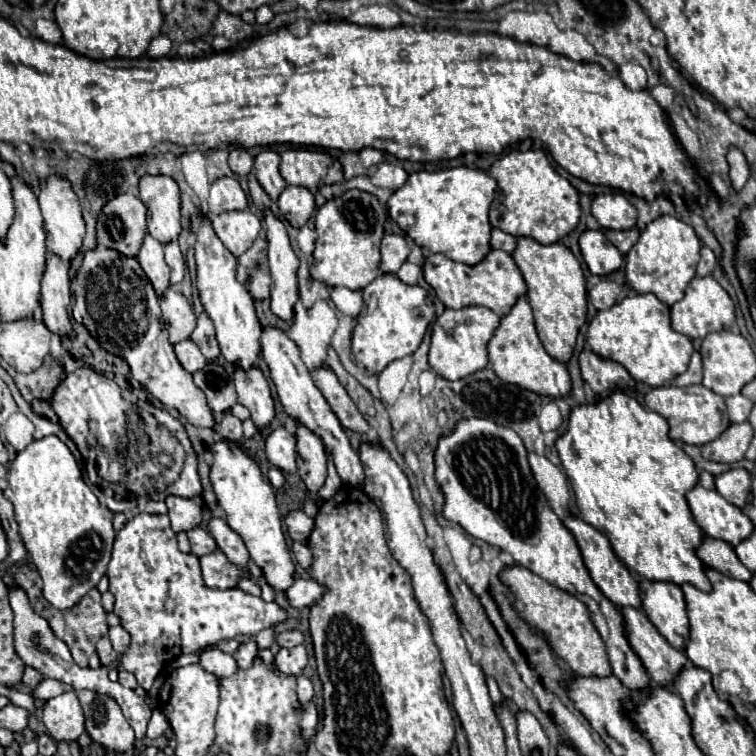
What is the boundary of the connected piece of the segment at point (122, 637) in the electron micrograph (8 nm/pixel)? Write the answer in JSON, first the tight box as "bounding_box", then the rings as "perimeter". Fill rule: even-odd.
{"bounding_box":[110,625,130,655],"perimeter":[[[120,625],[118,627],[110,627],[110,641],[114,645],[114,651],[118,655],[122,655],[122,653],[126,653],[126,649],[130,645],[130,635]]]}

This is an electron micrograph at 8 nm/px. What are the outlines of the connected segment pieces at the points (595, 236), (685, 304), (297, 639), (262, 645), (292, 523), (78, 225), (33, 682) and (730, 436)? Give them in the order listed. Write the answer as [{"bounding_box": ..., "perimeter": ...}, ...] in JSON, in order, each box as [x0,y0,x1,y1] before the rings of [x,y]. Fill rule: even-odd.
[{"bounding_box":[580,231,622,277],"perimeter":[[[584,231],[580,235],[580,249],[588,269],[594,275],[606,277],[622,267],[620,251],[606,239],[602,231]]]},{"bounding_box":[670,277,736,339],"perimeter":[[[694,277],[686,289],[684,299],[674,303],[670,307],[670,311],[672,311],[670,315],[672,315],[674,331],[678,331],[690,339],[704,339],[710,331],[728,331],[736,323],[734,301],[728,295],[728,291],[722,289],[714,277]]]},{"bounding_box":[276,631,304,647],"perimeter":[[[282,631],[282,633],[276,635],[276,643],[280,647],[296,647],[302,641],[304,641],[304,637],[302,637],[300,631]]]},{"bounding_box":[254,627,275,650],"perimeter":[[[273,627],[264,629],[254,637],[260,650],[270,648],[275,640],[275,630]]]},{"bounding_box":[286,511,314,541],"perimeter":[[[290,511],[286,517],[288,535],[292,541],[306,541],[310,537],[310,531],[314,529],[314,521],[304,511]]]},{"bounding_box":[38,175,84,261],"perimeter":[[[50,175],[42,181],[42,189],[38,193],[42,217],[44,217],[44,229],[46,229],[46,247],[48,253],[54,253],[62,257],[64,261],[70,261],[84,239],[84,219],[80,213],[78,197],[74,195],[74,189],[70,187],[68,179],[62,179],[62,175]]]},{"bounding_box":[22,667,42,687],"perimeter":[[[26,667],[24,675],[22,675],[22,683],[28,685],[28,687],[36,687],[40,681],[42,681],[42,673],[32,669],[32,667]]]},{"bounding_box":[702,423,754,463],"perimeter":[[[750,423],[730,425],[718,439],[706,443],[702,447],[702,457],[718,463],[736,463],[744,459],[744,453],[754,437],[754,429]]]}]

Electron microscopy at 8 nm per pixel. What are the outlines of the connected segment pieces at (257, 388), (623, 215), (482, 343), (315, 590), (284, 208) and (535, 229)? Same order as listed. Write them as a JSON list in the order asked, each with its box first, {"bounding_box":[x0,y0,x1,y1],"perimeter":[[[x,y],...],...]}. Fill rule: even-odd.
[{"bounding_box":[234,367,274,429],"perimeter":[[[236,367],[234,383],[238,391],[238,403],[250,409],[252,421],[258,429],[266,427],[274,419],[274,401],[270,397],[270,387],[260,367]]]},{"bounding_box":[592,193,638,231],"perimeter":[[[602,193],[592,201],[592,215],[602,229],[626,231],[636,225],[638,211],[620,193]]]},{"bounding_box":[430,307,500,381],"perimeter":[[[464,307],[464,309],[446,309],[432,327],[432,345],[430,345],[430,367],[444,377],[446,381],[458,381],[474,371],[480,371],[488,365],[488,341],[498,329],[500,317],[486,307]]]},{"bounding_box":[286,577,324,609],"perimeter":[[[300,577],[292,583],[292,587],[286,589],[286,597],[290,601],[292,607],[302,609],[302,607],[310,607],[314,605],[322,595],[324,595],[324,587],[320,583],[316,583],[310,577]]]},{"bounding_box":[278,185,316,227],"perimeter":[[[288,185],[278,199],[278,207],[292,227],[302,227],[312,217],[316,203],[314,195],[306,187]]]},{"bounding_box":[490,151,580,245],"perimeter":[[[512,151],[490,167],[498,183],[496,199],[490,205],[490,223],[508,235],[532,237],[542,245],[562,241],[580,221],[580,193],[554,171],[544,151]]]}]

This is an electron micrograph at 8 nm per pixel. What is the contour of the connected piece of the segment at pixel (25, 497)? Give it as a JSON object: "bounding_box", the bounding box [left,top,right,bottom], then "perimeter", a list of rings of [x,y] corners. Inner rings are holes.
{"bounding_box":[4,435,116,609],"perimeter":[[[56,435],[32,441],[30,447],[20,451],[8,467],[8,483],[10,485],[4,491],[4,495],[14,505],[14,517],[20,525],[20,537],[44,581],[44,597],[56,609],[68,609],[82,595],[86,595],[92,587],[96,587],[100,577],[106,573],[112,543],[116,537],[112,521],[104,517],[96,495],[90,491],[90,487],[82,479],[82,471],[74,455]]]}

